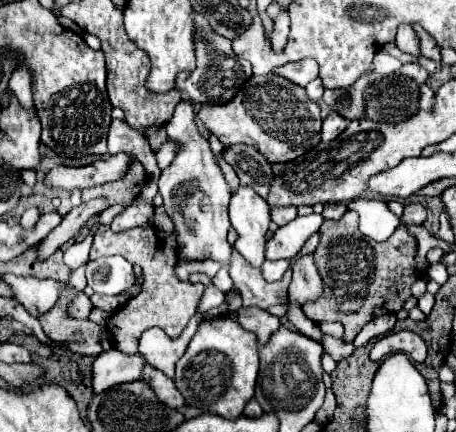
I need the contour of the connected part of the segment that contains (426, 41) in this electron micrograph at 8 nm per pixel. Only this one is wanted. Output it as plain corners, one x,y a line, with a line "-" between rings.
412,25
412,27
414,27
414,31
416,31
418,37
420,37
420,51
422,51
422,55
428,57
428,59
440,61
440,47
436,45
436,41
434,41
420,25

